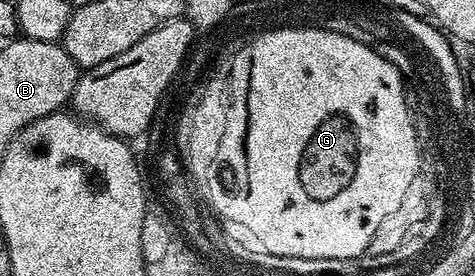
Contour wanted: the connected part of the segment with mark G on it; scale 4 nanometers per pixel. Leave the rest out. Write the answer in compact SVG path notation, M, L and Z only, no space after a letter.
M310 27L306 33L272 33L271 39L256 43L256 69L252 81L252 118L248 142L244 146L248 153L250 173L254 177L254 189L252 196L245 199L245 205L236 205L240 213L232 213L232 217L236 217L232 225L244 228L244 231L255 231L259 236L259 248L275 256L342 260L363 258L382 219L386 219L386 215L391 215L398 203L402 203L410 182L421 172L419 169L422 142L416 136L409 99L405 96L405 78L371 44L335 34L334 31Z

